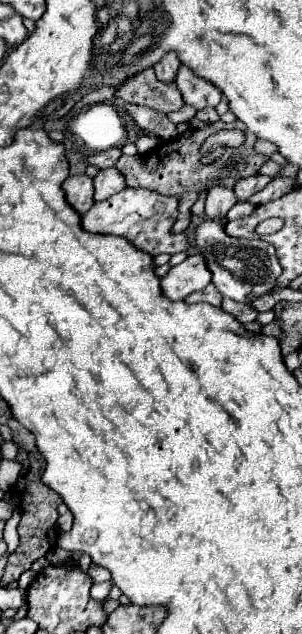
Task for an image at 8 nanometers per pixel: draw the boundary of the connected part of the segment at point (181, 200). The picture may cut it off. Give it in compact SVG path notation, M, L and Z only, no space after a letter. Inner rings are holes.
M216 122L216 124L210 124L208 128L204 130L196 130L190 138L174 138L170 142L164 142L162 146L158 146L156 150L144 154L144 156L120 156L114 164L114 168L118 168L126 180L126 186L128 188L148 188L148 190L154 190L158 194L168 194L168 196L176 196L178 200L178 218L172 226L172 232L184 232L188 228L188 222L190 222L190 206L196 202L198 198L198 192L202 190L208 190L212 186L226 186L226 188L234 188L234 184L242 178L248 178L248 176L254 176L258 174L260 166L268 160L268 156L262 156L258 152L254 152L254 132L246 130L242 126L242 122L234 122L234 124L224 124L224 122ZM222 128L240 128L244 130L246 134L246 140L242 146L238 148L226 148L224 156L220 160L216 160L214 164L208 164L204 166L200 162L202 158L202 152L200 152L200 146L202 142L212 136L214 132L222 130Z

